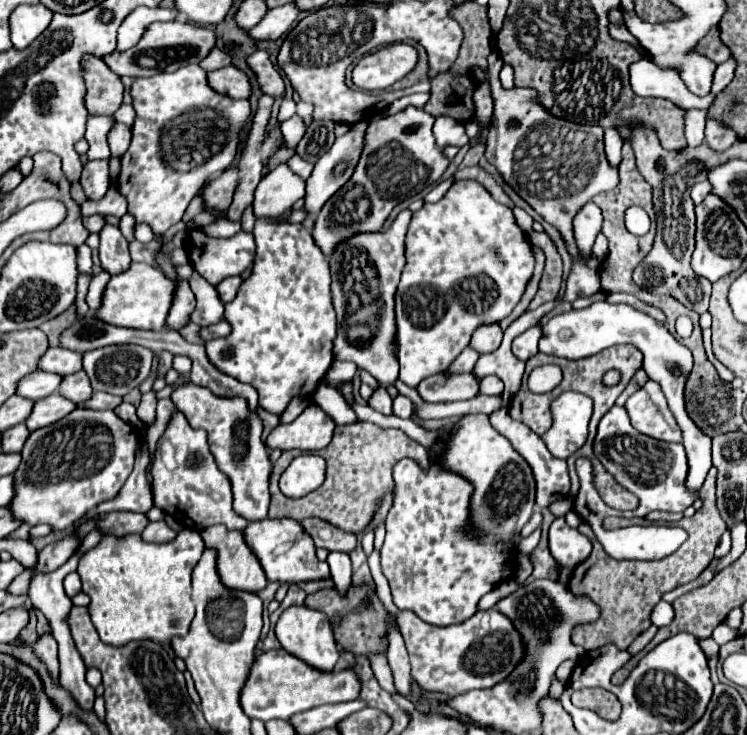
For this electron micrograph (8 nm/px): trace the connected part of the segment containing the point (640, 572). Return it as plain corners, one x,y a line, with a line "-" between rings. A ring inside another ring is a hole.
707,479
707,485
701,487
699,495
701,495
703,507
697,509
693,517
683,517
681,521
677,521
677,525
689,533
687,541
675,553
671,553
669,557
663,557
663,559
617,561
605,553
587,523
582,522
579,525
579,531
591,539
593,549
591,555
573,569
571,579
569,579
569,589
579,595
581,593
589,595
595,603
599,603
601,617
593,623
579,625
579,629
575,629
573,639
577,645
581,645
585,651
591,651
591,649
611,641
619,649
627,649
635,637
639,637
645,629
649,629
651,611
661,601
663,593
667,593
683,583
689,583
711,563
713,551
719,543
719,537
727,529
725,523
721,521
721,517
717,515
719,511
715,507
715,479
-
705,519
709,519
709,523
705,523
-
621,599
629,599
629,601
625,601
625,613
621,613

